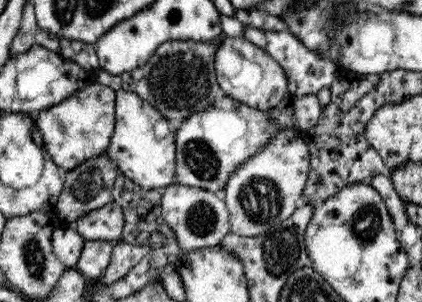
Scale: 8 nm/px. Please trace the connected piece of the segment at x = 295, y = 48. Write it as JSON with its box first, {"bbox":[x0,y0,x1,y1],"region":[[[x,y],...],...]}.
{"bbox":[243,25,379,111],"region":[[[243,25],[243,37],[253,42],[257,47],[264,49],[275,61],[285,70],[287,76],[287,89],[295,97],[303,95],[317,95],[323,87],[330,89],[330,101],[339,106],[339,111],[353,109],[355,103],[379,83],[379,76],[376,74],[362,74],[349,71],[346,67],[337,64],[335,61],[323,60],[315,51],[308,50],[301,41],[297,40],[288,31],[281,33],[269,32],[267,29],[255,29],[250,25]]]}

